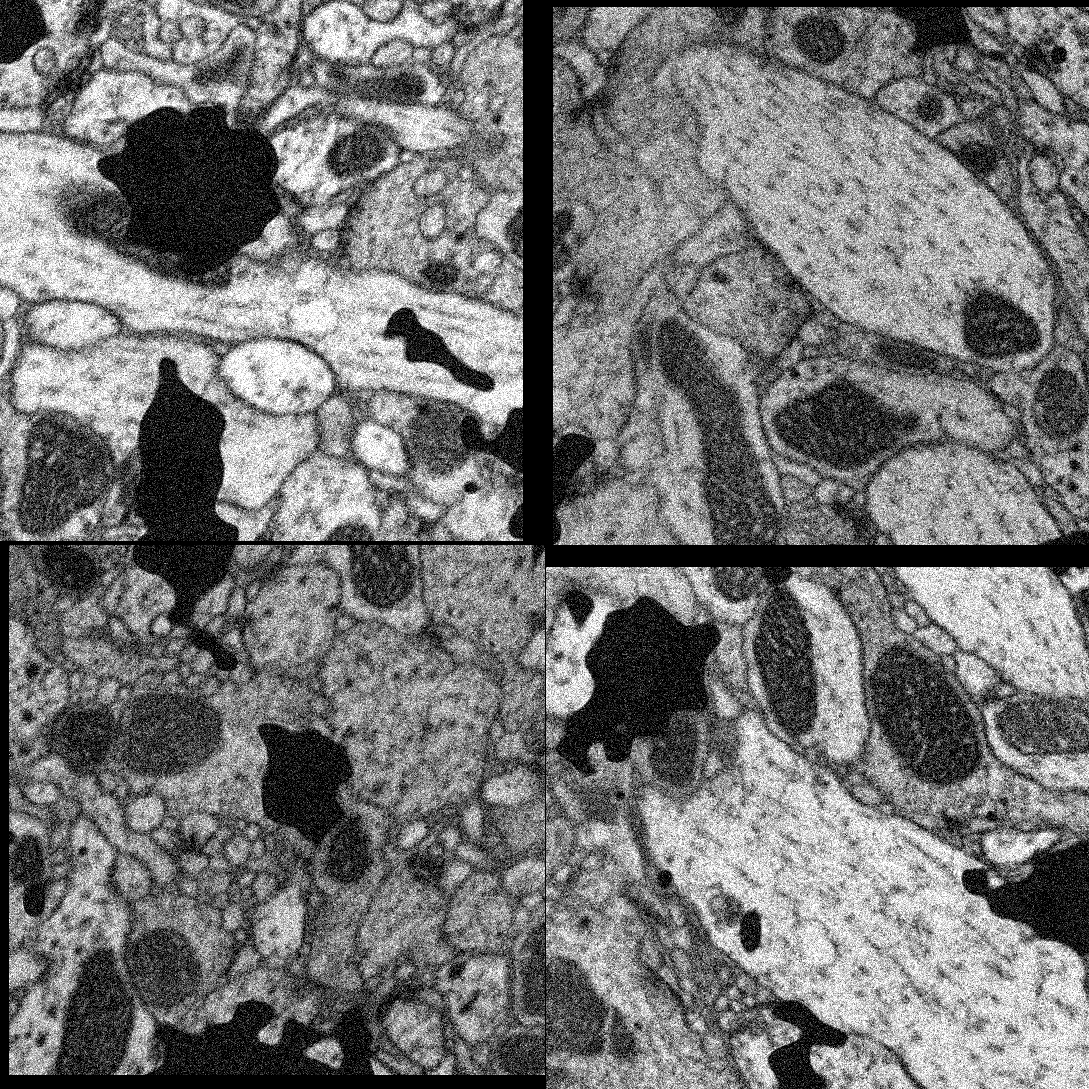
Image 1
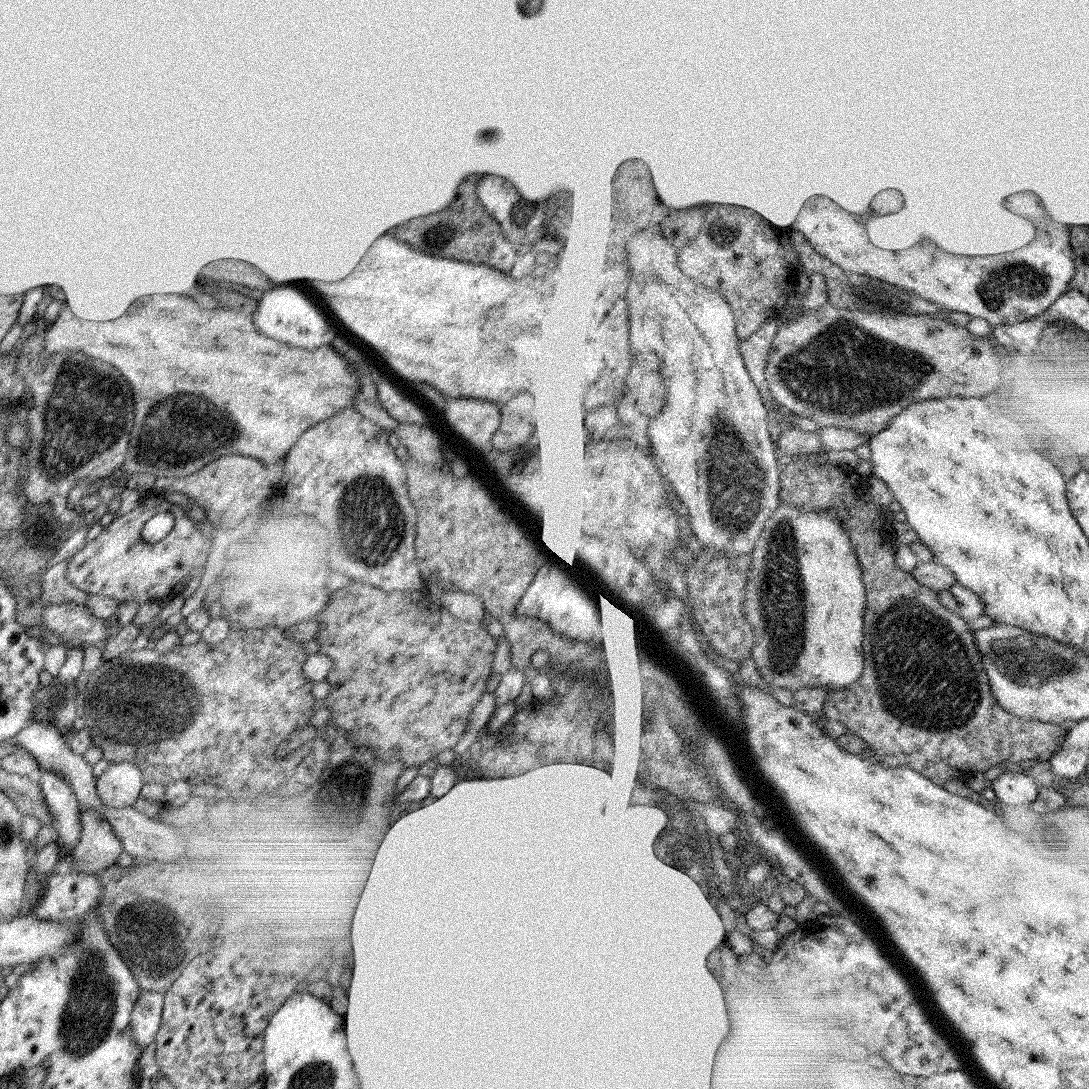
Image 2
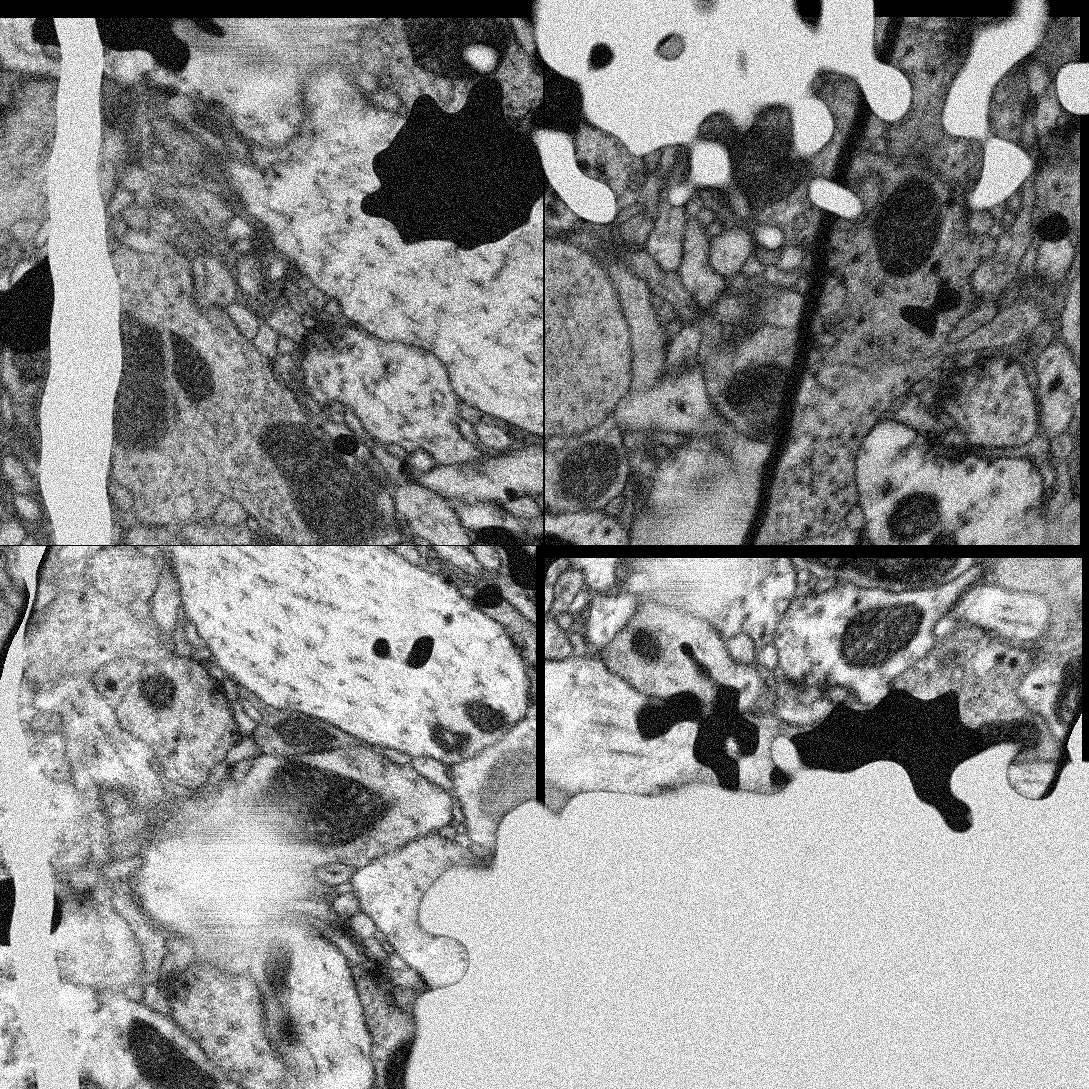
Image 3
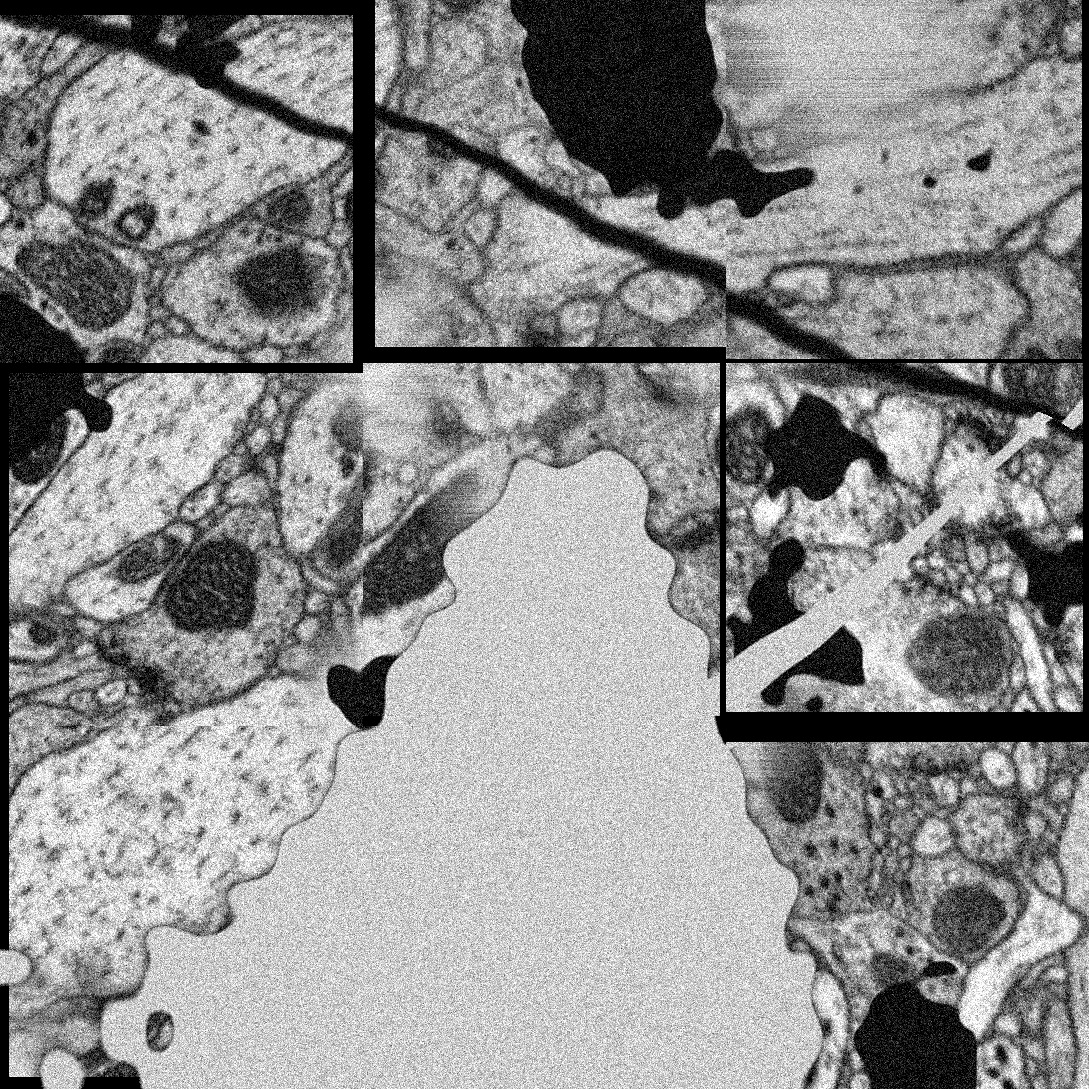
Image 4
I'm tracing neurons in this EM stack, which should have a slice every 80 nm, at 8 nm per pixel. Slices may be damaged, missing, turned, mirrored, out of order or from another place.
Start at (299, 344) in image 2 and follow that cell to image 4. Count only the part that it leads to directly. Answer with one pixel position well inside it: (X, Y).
(817, 284)

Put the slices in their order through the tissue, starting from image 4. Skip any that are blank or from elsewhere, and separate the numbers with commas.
4, 3, 2, 1

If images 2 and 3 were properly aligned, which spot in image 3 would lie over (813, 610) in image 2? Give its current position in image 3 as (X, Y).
(320, 1043)

